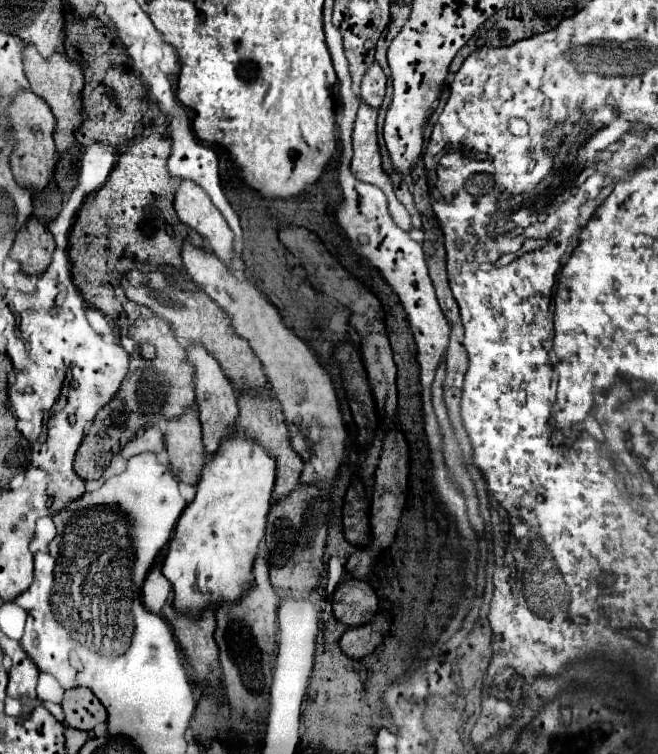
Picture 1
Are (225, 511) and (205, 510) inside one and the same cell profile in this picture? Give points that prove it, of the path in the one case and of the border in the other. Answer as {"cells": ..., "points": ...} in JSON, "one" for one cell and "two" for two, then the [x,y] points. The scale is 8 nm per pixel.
{"cells":"one","points":[[215,513]]}

